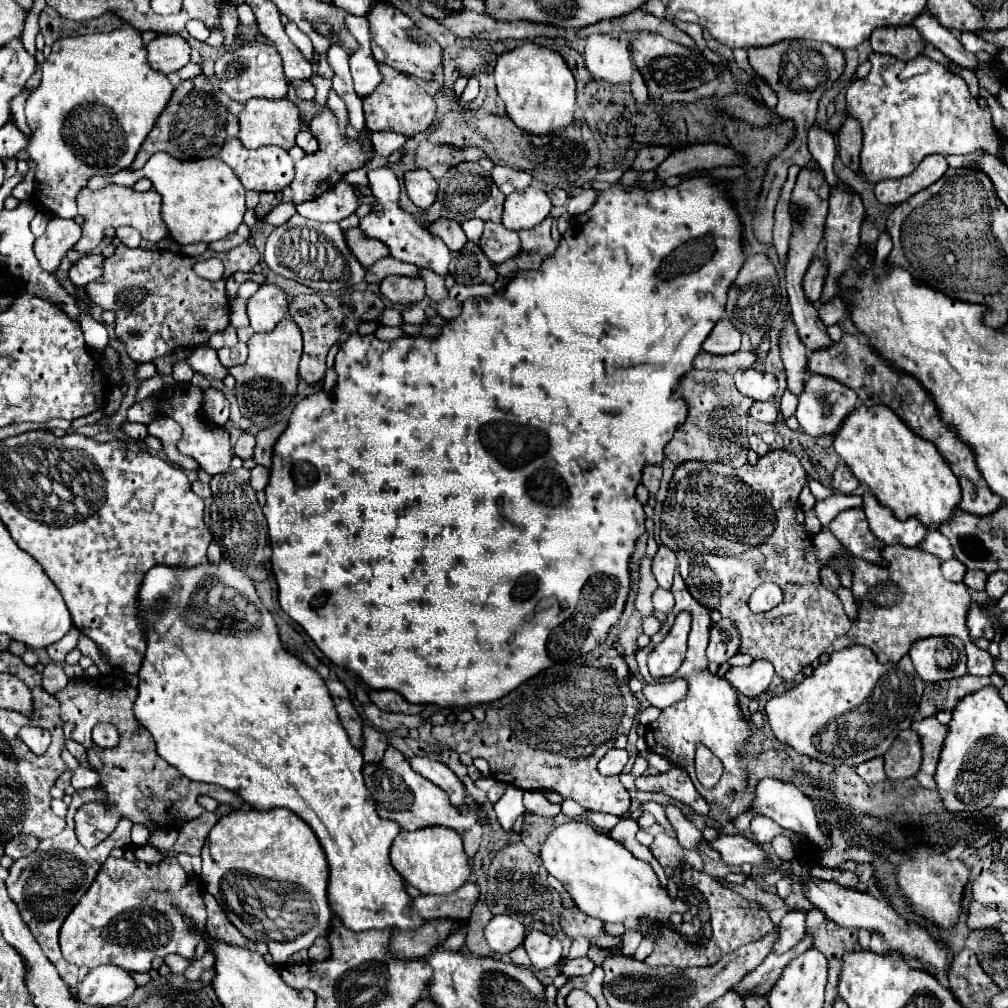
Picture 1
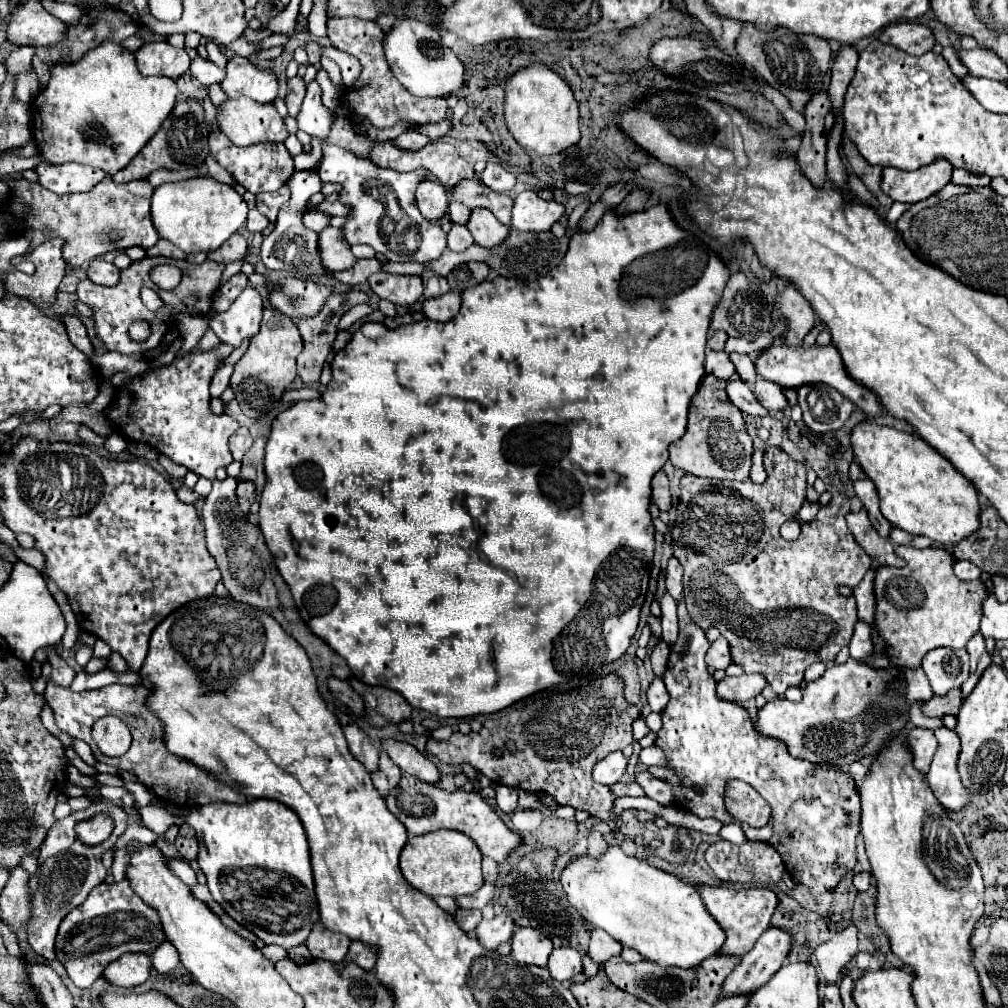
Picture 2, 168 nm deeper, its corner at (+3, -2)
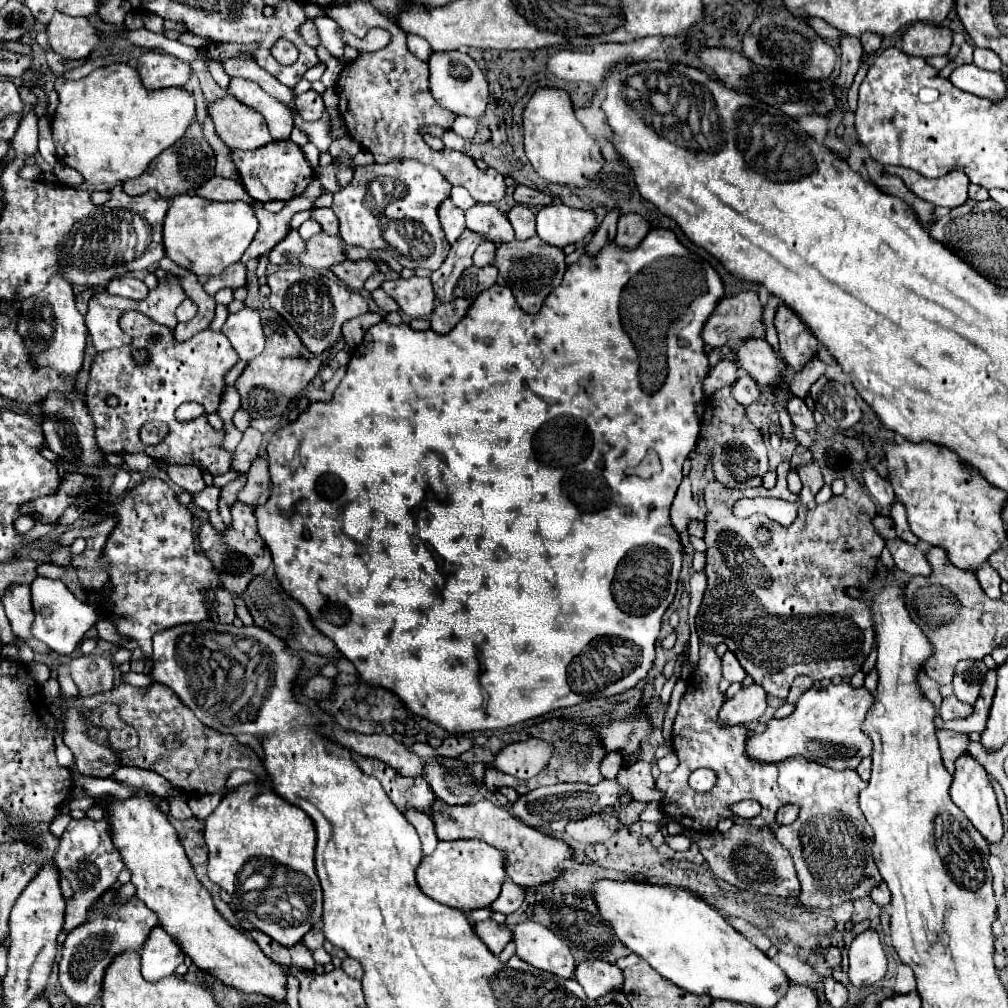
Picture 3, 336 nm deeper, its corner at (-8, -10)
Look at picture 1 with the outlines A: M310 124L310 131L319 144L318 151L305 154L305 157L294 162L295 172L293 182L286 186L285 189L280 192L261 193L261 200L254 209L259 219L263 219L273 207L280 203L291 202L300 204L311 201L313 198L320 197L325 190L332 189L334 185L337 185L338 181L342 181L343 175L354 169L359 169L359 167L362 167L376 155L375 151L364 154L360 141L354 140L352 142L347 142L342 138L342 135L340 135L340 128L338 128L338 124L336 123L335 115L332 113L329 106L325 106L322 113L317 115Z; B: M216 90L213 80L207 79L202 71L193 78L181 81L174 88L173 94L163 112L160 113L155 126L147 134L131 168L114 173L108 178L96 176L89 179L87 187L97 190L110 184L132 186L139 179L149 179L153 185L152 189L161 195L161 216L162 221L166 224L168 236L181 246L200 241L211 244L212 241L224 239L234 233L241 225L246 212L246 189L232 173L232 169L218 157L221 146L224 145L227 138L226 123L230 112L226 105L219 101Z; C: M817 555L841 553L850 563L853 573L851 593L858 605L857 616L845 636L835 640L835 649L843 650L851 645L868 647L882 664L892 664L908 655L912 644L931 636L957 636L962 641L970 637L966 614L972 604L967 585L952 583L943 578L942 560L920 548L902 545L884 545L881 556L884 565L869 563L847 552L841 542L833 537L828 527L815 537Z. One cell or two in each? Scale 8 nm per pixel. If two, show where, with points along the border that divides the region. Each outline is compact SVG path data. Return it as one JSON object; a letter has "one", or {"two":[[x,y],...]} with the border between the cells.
{"A":"one","B":{"two":[[217,156],[177,159],[166,151],[157,151],[140,167],[131,168]]},"C":"one"}

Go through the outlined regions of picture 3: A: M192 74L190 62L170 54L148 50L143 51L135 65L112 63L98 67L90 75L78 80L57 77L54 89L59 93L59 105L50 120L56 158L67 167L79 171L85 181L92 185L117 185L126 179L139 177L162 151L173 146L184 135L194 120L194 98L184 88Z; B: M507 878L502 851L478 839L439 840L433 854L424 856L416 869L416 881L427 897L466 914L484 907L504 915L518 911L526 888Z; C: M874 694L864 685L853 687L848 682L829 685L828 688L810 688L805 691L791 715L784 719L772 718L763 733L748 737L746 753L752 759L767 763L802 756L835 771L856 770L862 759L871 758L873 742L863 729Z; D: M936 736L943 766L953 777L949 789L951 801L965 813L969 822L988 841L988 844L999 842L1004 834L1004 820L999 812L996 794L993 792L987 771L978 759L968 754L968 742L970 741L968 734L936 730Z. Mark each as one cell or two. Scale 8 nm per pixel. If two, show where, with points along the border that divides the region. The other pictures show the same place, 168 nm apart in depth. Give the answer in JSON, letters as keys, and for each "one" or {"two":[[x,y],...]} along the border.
{"A":{"two":[[135,65],[134,67],[140,81],[147,88],[157,89],[166,86],[183,88]]},"B":{"two":[[507,879],[503,882],[494,900],[487,906]]},"C":"one","D":{"two":[[967,753],[962,754],[953,763],[953,773]]}}

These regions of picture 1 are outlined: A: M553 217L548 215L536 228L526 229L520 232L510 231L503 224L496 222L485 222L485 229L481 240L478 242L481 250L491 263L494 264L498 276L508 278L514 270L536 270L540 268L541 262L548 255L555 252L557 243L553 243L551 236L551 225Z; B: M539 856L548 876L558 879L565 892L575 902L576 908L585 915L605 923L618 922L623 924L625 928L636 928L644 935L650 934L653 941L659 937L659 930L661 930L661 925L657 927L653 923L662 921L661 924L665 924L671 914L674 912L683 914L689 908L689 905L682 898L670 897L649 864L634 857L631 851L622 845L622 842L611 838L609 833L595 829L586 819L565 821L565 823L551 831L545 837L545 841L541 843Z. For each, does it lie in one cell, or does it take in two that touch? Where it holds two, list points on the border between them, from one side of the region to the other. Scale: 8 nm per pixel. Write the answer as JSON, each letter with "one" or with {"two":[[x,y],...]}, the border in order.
{"A":{"two":[[518,232],[521,251],[513,258],[494,264]]},"B":"one"}

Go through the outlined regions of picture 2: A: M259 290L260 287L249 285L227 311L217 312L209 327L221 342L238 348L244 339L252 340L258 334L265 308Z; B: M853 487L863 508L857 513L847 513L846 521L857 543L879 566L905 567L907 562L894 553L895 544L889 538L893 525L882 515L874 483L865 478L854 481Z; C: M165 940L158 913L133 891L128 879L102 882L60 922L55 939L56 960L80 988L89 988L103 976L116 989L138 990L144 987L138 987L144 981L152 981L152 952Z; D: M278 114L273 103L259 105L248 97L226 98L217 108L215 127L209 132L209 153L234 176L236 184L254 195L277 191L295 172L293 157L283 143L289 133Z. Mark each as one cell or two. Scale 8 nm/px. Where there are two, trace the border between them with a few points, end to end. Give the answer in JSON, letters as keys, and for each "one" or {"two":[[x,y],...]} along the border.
{"A":"one","B":{"two":[[863,508],[872,526],[883,537],[888,538]]},"C":{"two":[[151,954],[121,954],[102,971],[103,975]]},"D":{"two":[[215,127],[218,127],[238,146],[248,146],[255,142],[265,141],[282,142]]}}

